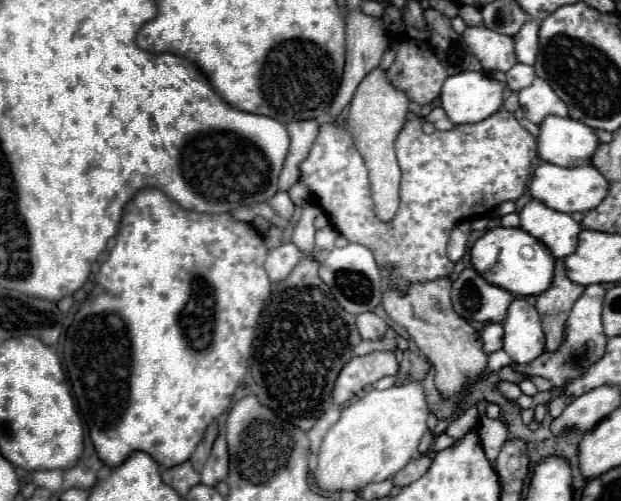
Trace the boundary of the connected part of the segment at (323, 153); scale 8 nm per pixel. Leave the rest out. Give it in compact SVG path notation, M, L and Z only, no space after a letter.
M500 108L490 118L478 124L466 124L466 138L460 132L432 132L424 134L420 126L406 124L396 140L396 154L402 166L402 184L400 184L400 210L394 220L382 222L372 214L372 198L370 198L370 172L364 166L360 152L352 144L352 136L348 134L342 122L320 126L320 134L312 144L308 158L300 164L300 180L308 186L314 200L328 214L332 226L348 240L358 242L374 252L374 258L380 266L392 266L392 280L406 288L412 282L436 280L442 276L450 276L454 270L454 262L446 256L446 242L452 228L462 220L472 220L478 216L490 214L500 202L512 200L516 202L530 174L534 152L534 136L518 124L512 112Z

